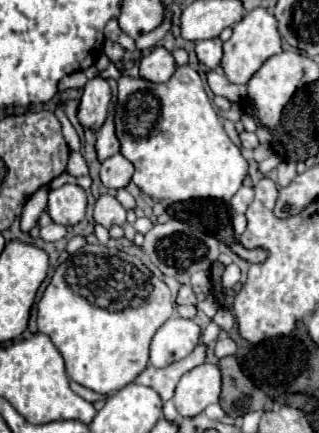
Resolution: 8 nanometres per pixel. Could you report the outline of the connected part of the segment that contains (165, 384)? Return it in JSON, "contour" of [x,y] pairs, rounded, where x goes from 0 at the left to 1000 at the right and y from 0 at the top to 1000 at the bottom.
{"contour":[[[621,794],[608,804],[608,813],[577,827],[577,831],[558,831],[520,850],[483,850],[483,845],[464,845],[433,873],[426,873],[426,887],[451,887],[451,891],[470,891],[483,896],[508,924],[533,924],[545,915],[545,896],[558,887],[558,878],[589,859],[602,855],[608,845],[633,841],[646,831],[646,794]]]}

